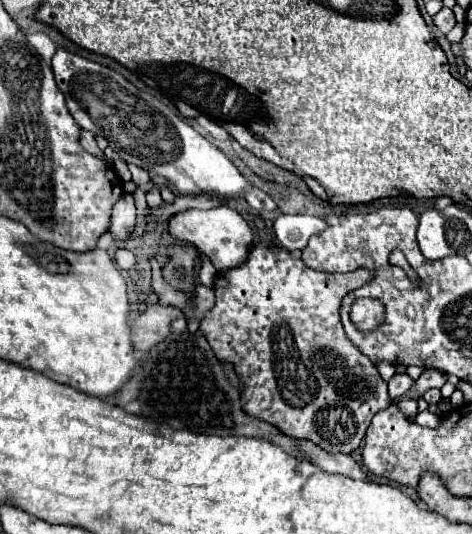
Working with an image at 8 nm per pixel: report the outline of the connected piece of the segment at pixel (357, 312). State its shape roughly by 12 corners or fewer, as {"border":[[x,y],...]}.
{"border":[[356,300],[350,316],[370,332],[384,318],[380,300]]}

